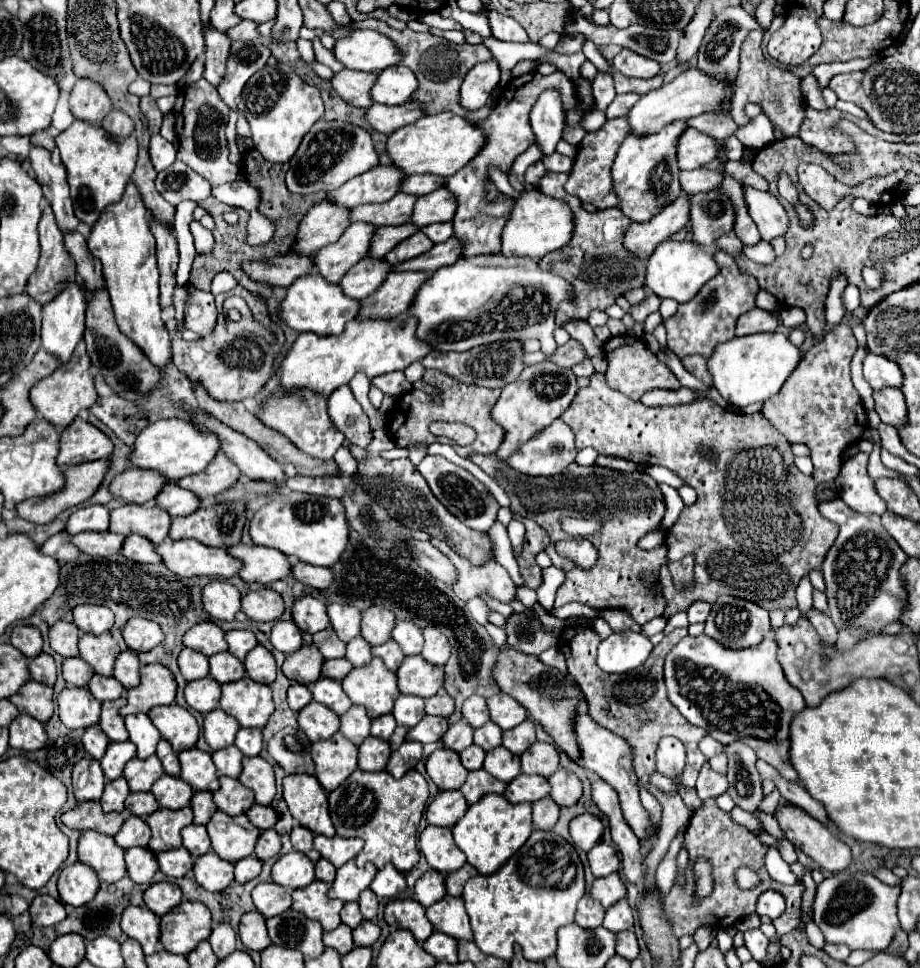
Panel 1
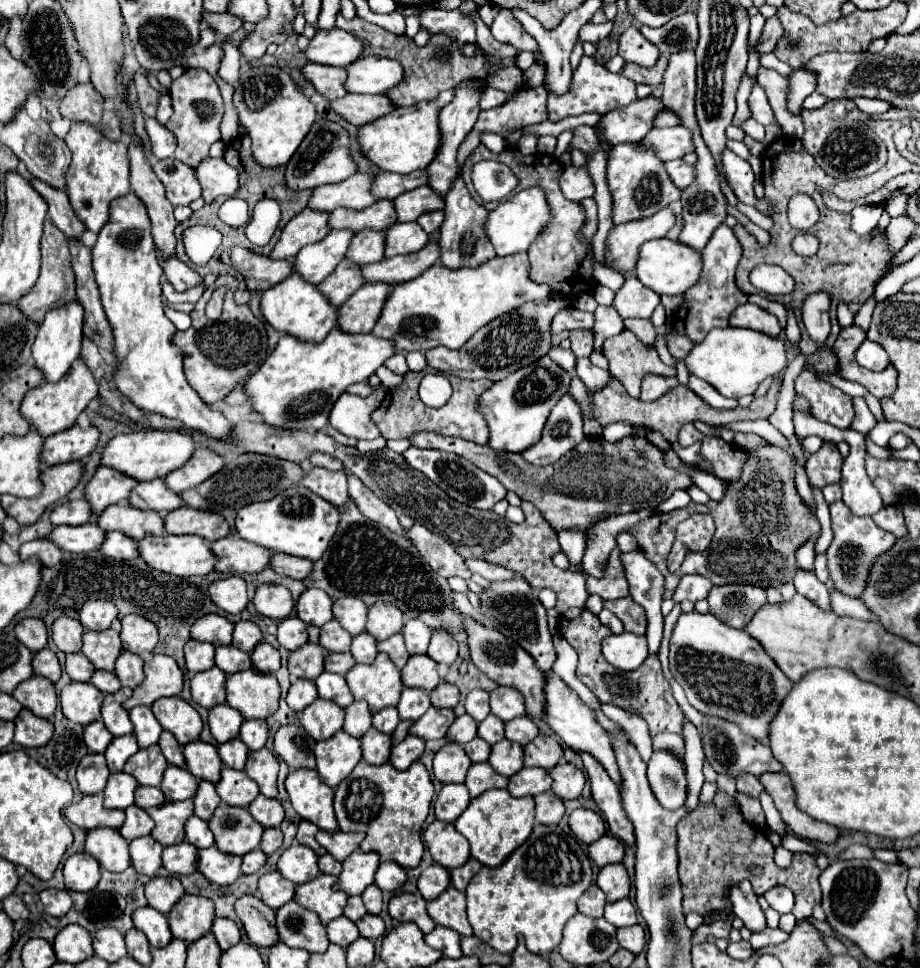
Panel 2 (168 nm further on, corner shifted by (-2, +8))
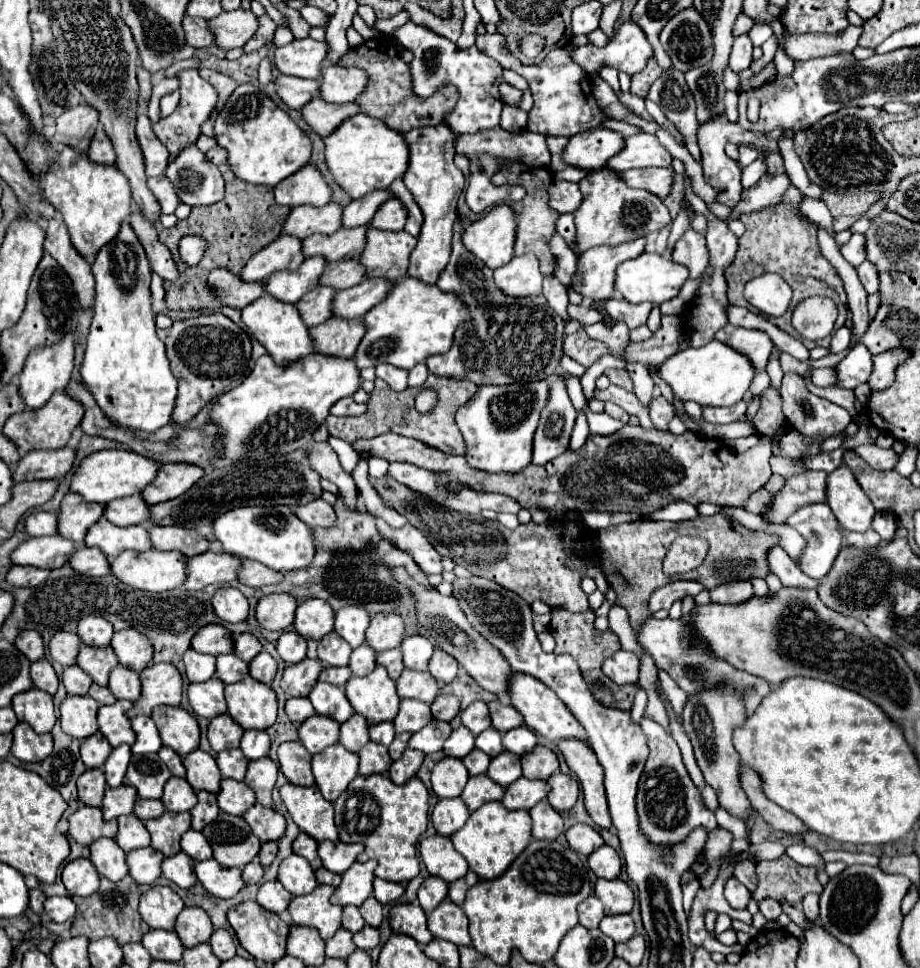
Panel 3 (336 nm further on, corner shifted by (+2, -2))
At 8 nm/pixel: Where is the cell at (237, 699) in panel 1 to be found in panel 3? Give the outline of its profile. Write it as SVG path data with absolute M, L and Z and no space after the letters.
M246 676L244 680L226 686L226 704L228 714L244 728L266 730L276 720L276 694L270 686L256 682L254 678Z

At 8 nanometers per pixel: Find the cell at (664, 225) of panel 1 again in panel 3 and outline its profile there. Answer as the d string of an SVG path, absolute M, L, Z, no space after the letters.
M636 238L618 246L596 246L578 258L572 288L594 300L608 300L614 294L616 266L624 260L638 258L646 248L646 238Z

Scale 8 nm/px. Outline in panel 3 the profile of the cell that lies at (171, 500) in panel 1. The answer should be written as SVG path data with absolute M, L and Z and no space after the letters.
M132 494L126 498L116 498L104 508L106 518L116 526L134 526L150 522L150 508L142 494Z

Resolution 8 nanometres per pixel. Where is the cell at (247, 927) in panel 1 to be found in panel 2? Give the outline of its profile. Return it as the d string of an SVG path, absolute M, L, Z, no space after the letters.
M242 896L236 900L234 910L244 924L244 930L254 946L270 948L278 942L278 930L276 930L276 912L268 908L260 898L256 896Z

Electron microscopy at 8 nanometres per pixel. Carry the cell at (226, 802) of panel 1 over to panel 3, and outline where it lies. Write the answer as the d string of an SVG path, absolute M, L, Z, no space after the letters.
M222 780L222 790L218 792L218 808L234 814L234 816L242 816L252 804L254 804L254 792L244 784L244 782L236 782L236 780Z

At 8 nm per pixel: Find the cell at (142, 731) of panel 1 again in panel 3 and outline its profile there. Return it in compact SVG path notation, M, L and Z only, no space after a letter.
M150 716L132 718L132 730L136 732L136 742L132 744L132 754L148 754L158 752L162 742L158 736L158 728Z

